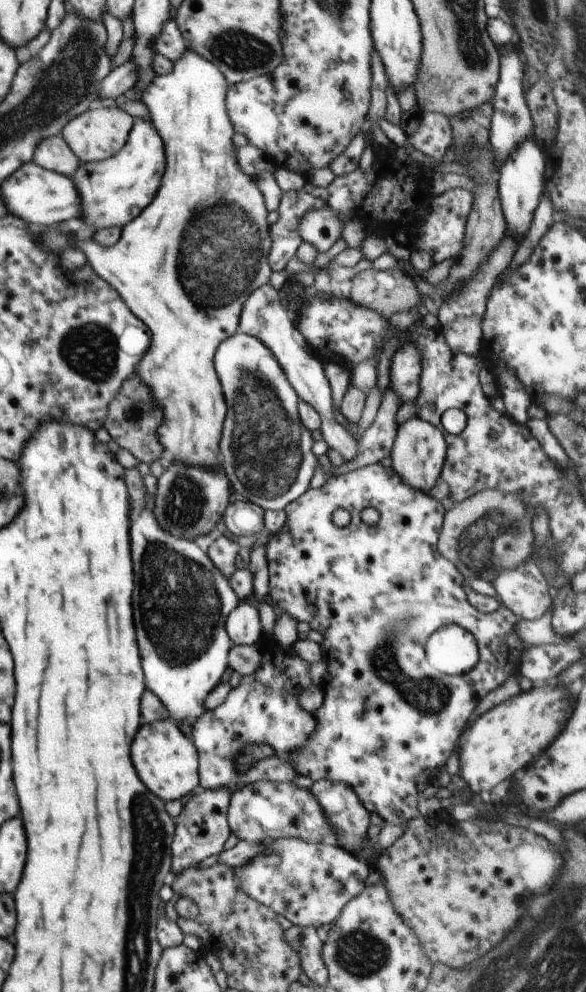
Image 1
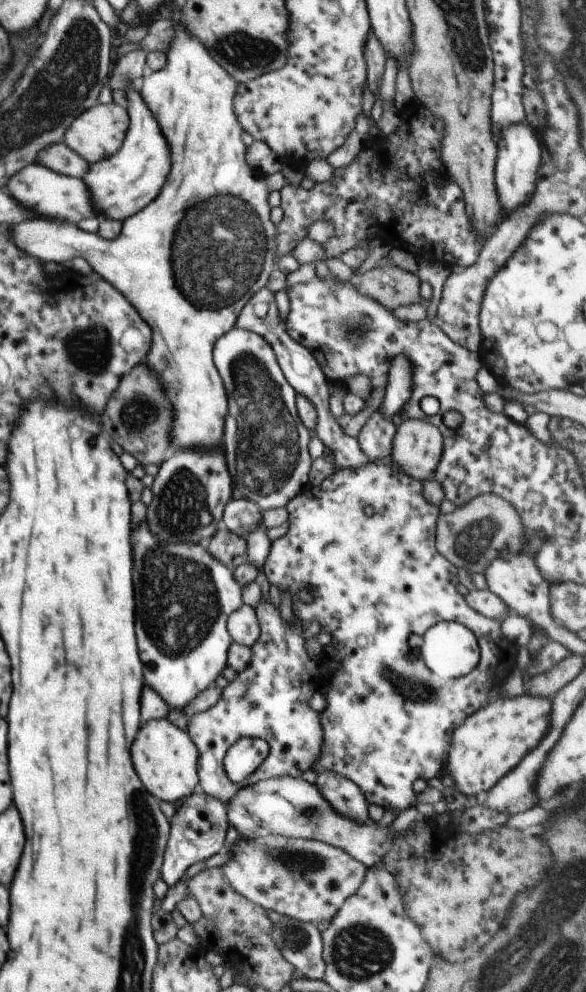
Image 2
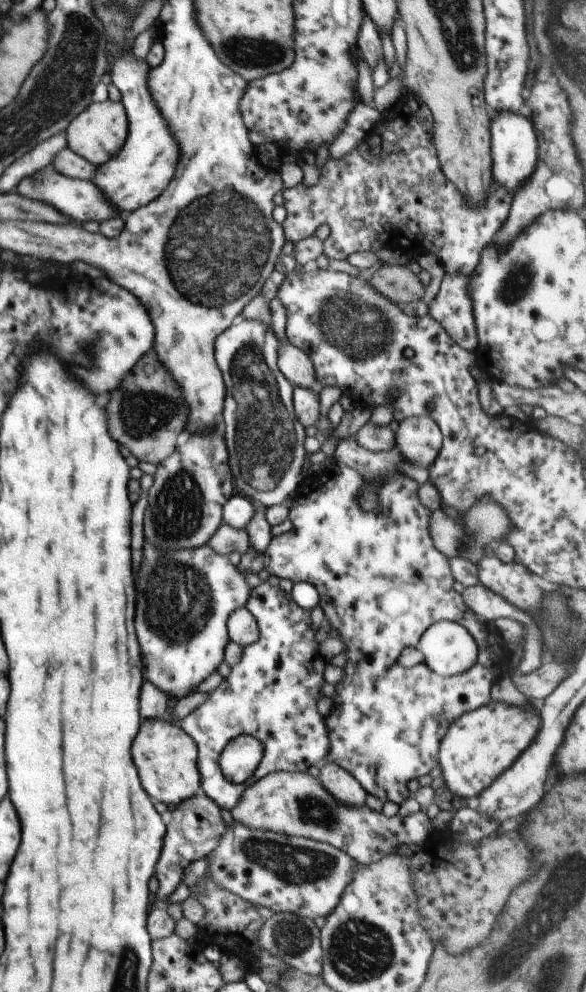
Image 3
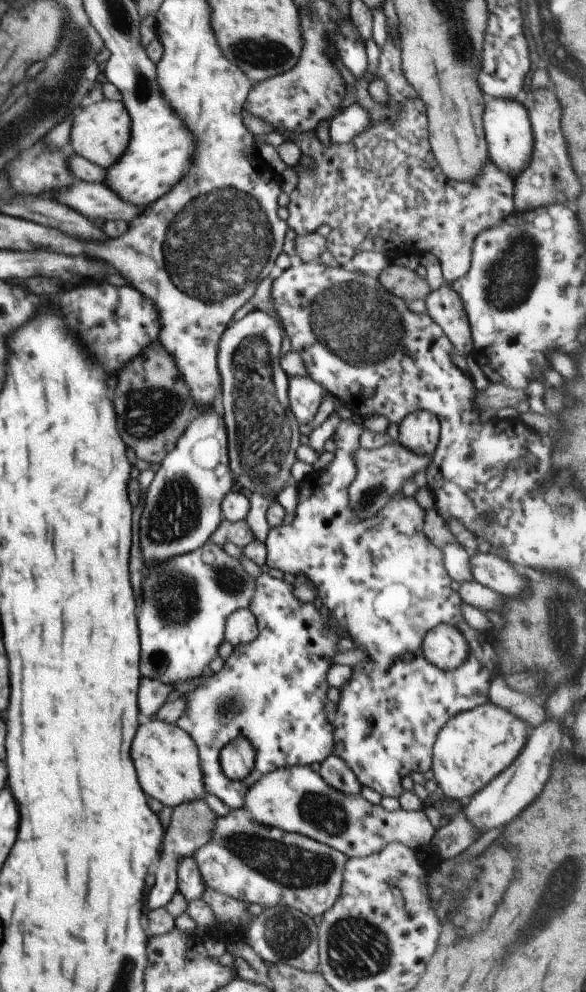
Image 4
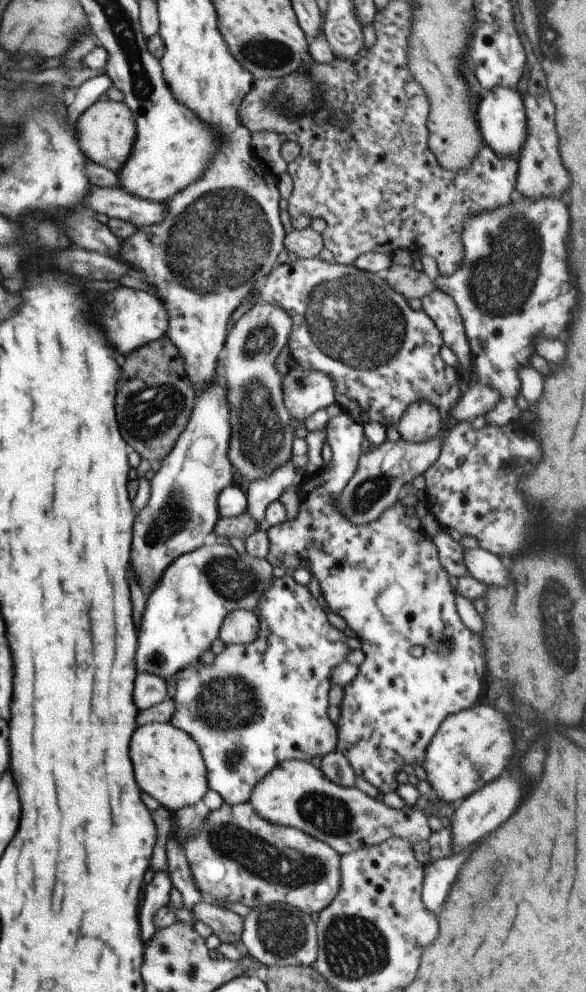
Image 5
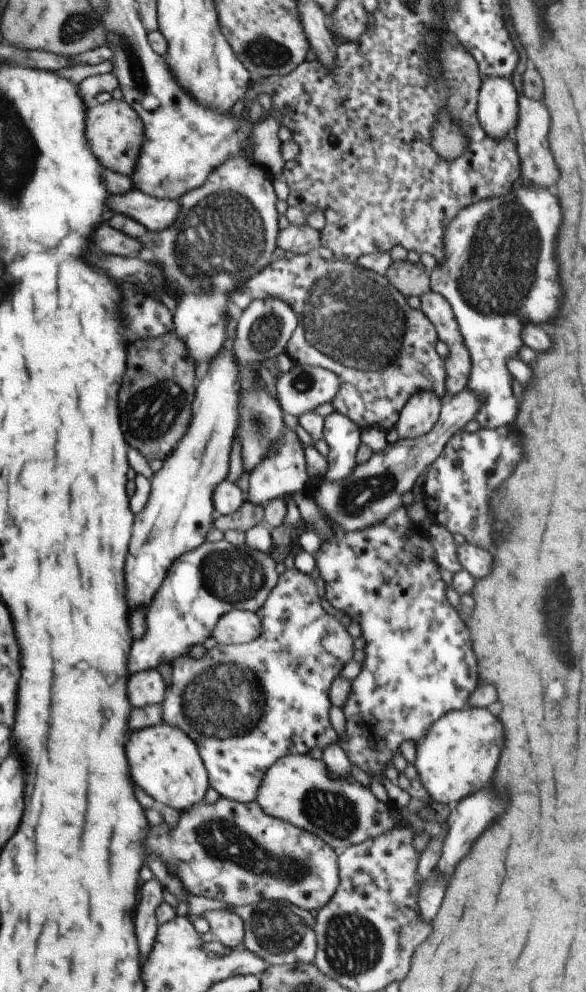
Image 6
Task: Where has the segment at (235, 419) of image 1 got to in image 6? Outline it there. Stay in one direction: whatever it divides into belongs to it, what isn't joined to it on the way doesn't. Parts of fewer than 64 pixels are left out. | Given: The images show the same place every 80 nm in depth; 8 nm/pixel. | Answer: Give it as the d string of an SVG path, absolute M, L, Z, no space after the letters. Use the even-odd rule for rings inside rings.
M272 297L256 299L243 310L234 339L227 343L237 362L239 382L238 428L235 433L240 438L243 470L249 474L269 456L269 451L281 442L285 433L283 408L267 389L259 375L259 368L264 367L263 360L266 358L272 359L285 353L287 342L297 326L297 314L283 300Z

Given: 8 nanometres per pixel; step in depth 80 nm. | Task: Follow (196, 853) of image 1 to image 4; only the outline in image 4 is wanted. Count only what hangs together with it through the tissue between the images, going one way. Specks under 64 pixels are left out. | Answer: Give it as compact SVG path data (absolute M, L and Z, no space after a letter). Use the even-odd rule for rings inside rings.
M205 797L194 799L175 806L172 810L171 821L165 829L159 858L153 872L155 884L150 890L146 910L165 907L179 890L177 870L183 858L193 857L197 850L209 844L211 834L216 828L218 816L208 807Z

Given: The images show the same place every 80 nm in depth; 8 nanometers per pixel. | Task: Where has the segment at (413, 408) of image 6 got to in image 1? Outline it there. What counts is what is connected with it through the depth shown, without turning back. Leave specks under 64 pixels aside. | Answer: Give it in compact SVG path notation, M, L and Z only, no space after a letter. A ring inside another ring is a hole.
M417 416L398 425L391 450L391 467L408 486L414 487L414 490L430 494L440 478L447 450L448 445L441 430Z

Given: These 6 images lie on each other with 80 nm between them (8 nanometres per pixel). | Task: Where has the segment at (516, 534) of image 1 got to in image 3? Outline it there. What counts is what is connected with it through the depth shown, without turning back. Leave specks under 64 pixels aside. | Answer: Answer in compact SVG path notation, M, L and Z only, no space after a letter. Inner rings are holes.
M482 497L476 505L471 506L469 511L459 516L461 524L453 519L452 515L440 508L432 512L430 517L430 534L434 546L449 559L458 556L469 560L472 564L477 565L479 560L485 556L484 548L491 545L497 547L506 538L510 530L510 518L506 510L502 508L492 497Z

